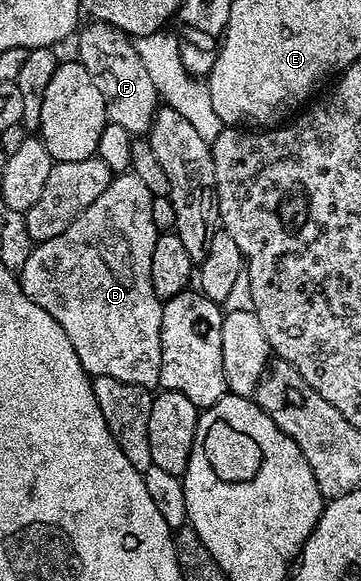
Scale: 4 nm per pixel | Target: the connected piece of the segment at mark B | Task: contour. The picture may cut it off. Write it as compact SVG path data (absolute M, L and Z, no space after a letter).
M126 171L114 176L112 183L55 239L34 244L27 263L19 271L19 280L27 299L31 299L71 339L79 363L90 378L110 377L128 385L152 390L161 380L161 306L162 301L151 287L151 251L155 251L159 226L153 222L155 198L147 186Z

